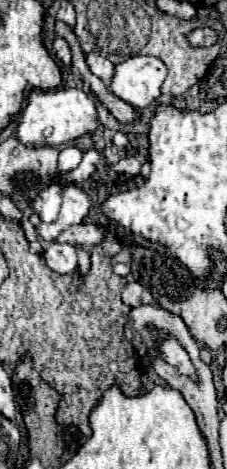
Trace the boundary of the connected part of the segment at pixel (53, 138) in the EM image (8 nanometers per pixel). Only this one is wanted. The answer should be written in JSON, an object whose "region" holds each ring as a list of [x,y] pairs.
{"region":[[[58,88],[58,90],[30,90],[28,104],[22,110],[22,116],[16,126],[16,138],[26,148],[42,146],[60,146],[70,140],[80,138],[86,132],[96,130],[96,106],[92,98],[78,88]]]}

